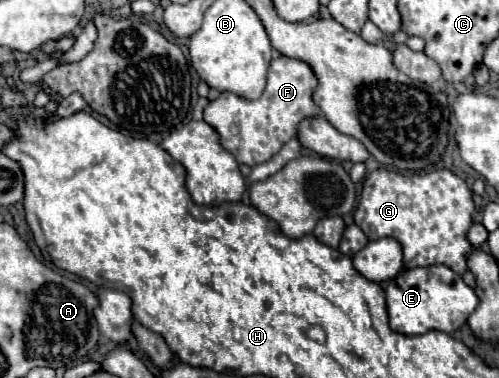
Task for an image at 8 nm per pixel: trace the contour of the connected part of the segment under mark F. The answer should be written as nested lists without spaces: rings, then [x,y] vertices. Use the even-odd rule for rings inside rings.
[[[276,57],[270,61],[268,81],[260,99],[244,101],[232,93],[220,93],[220,97],[210,101],[204,109],[204,121],[214,127],[214,131],[220,135],[220,145],[230,151],[238,163],[254,167],[268,161],[280,151],[282,143],[296,137],[298,123],[302,119],[320,115],[318,105],[312,101],[316,85],[318,77],[306,61]]]

